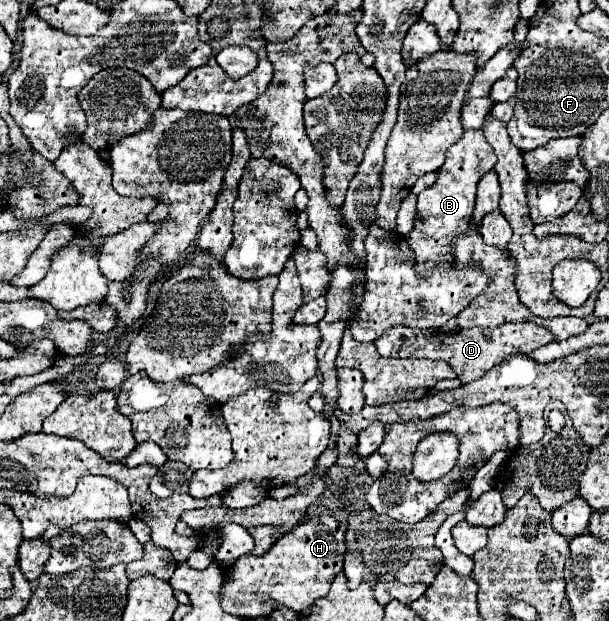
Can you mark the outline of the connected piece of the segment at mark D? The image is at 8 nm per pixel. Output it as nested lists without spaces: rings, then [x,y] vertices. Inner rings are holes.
[[[518,322],[518,324],[504,324],[498,328],[468,328],[458,330],[454,334],[444,334],[440,330],[416,330],[408,326],[394,326],[386,330],[374,344],[382,356],[394,358],[432,358],[448,362],[458,378],[466,384],[480,376],[484,376],[496,362],[502,362],[510,354],[530,354],[532,350],[552,342],[552,334],[538,324]]]

